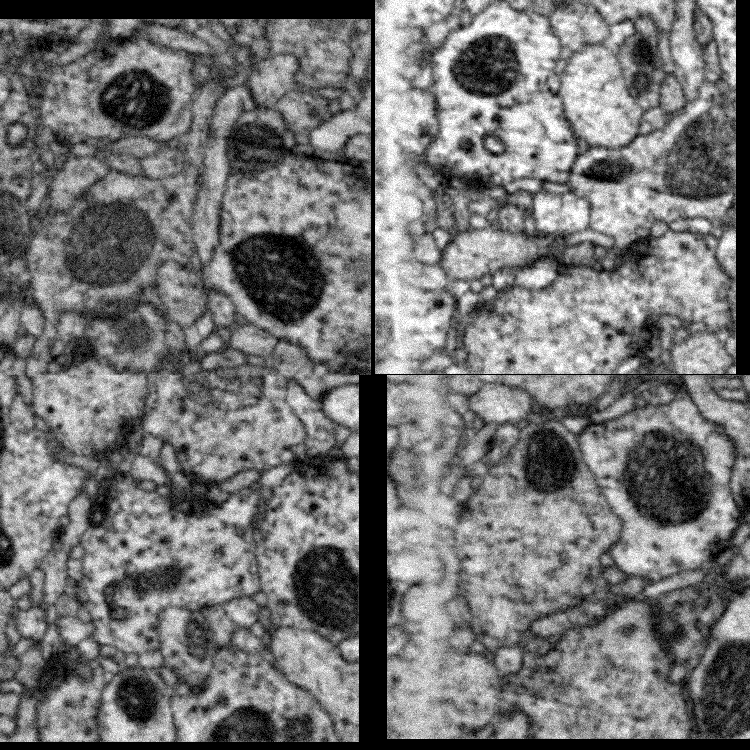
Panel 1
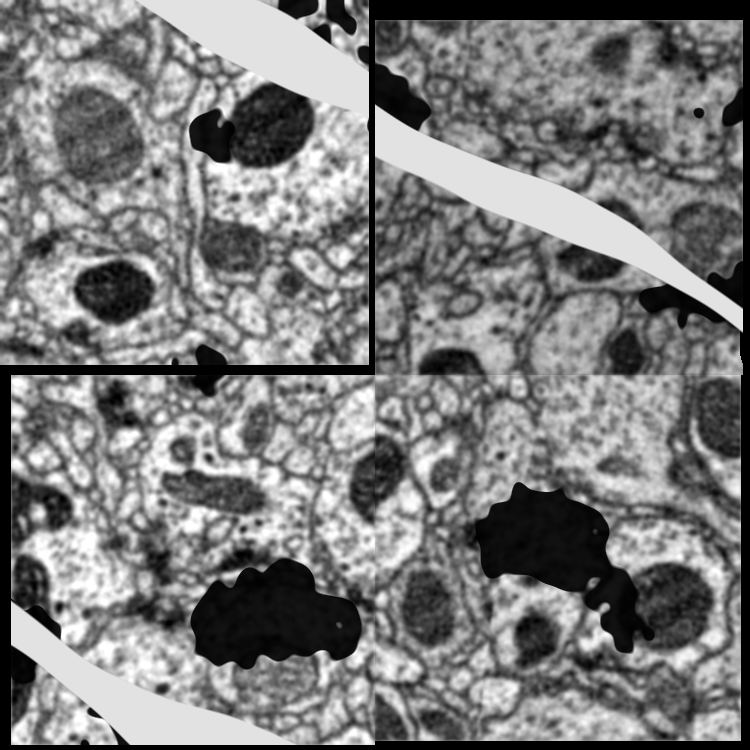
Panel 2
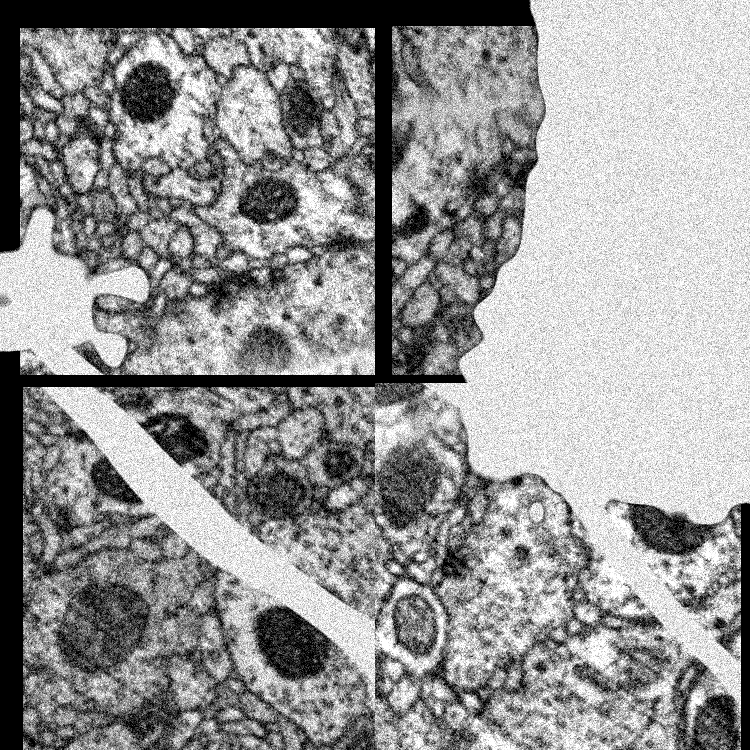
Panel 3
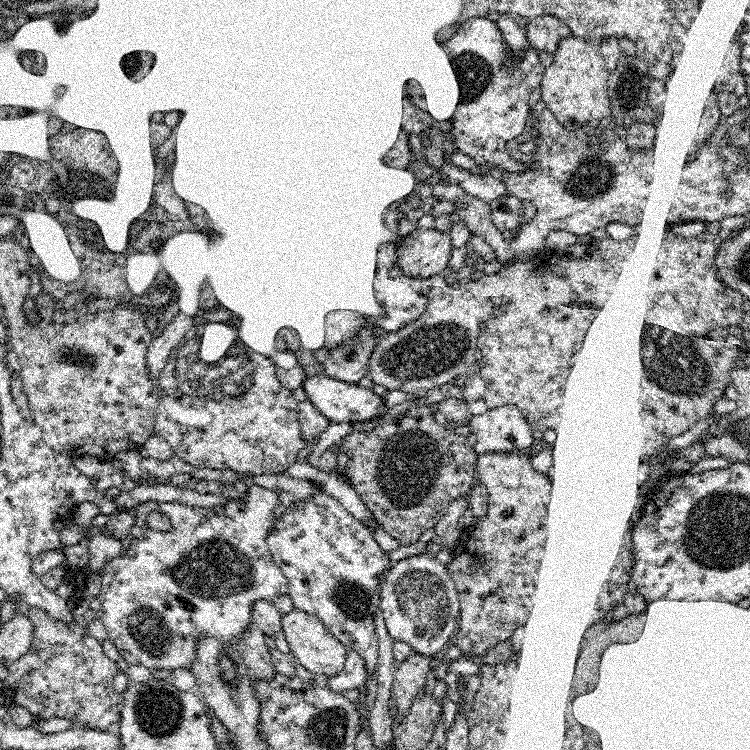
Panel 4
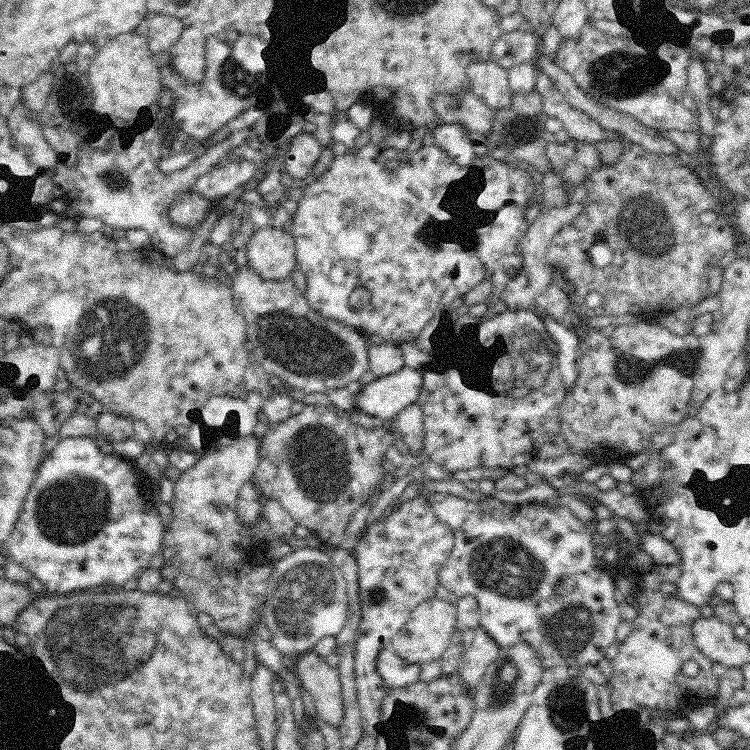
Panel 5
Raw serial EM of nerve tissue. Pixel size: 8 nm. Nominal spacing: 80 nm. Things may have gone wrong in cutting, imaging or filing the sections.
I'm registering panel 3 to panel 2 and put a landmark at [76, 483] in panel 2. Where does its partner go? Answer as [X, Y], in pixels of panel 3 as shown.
[426, 245]

